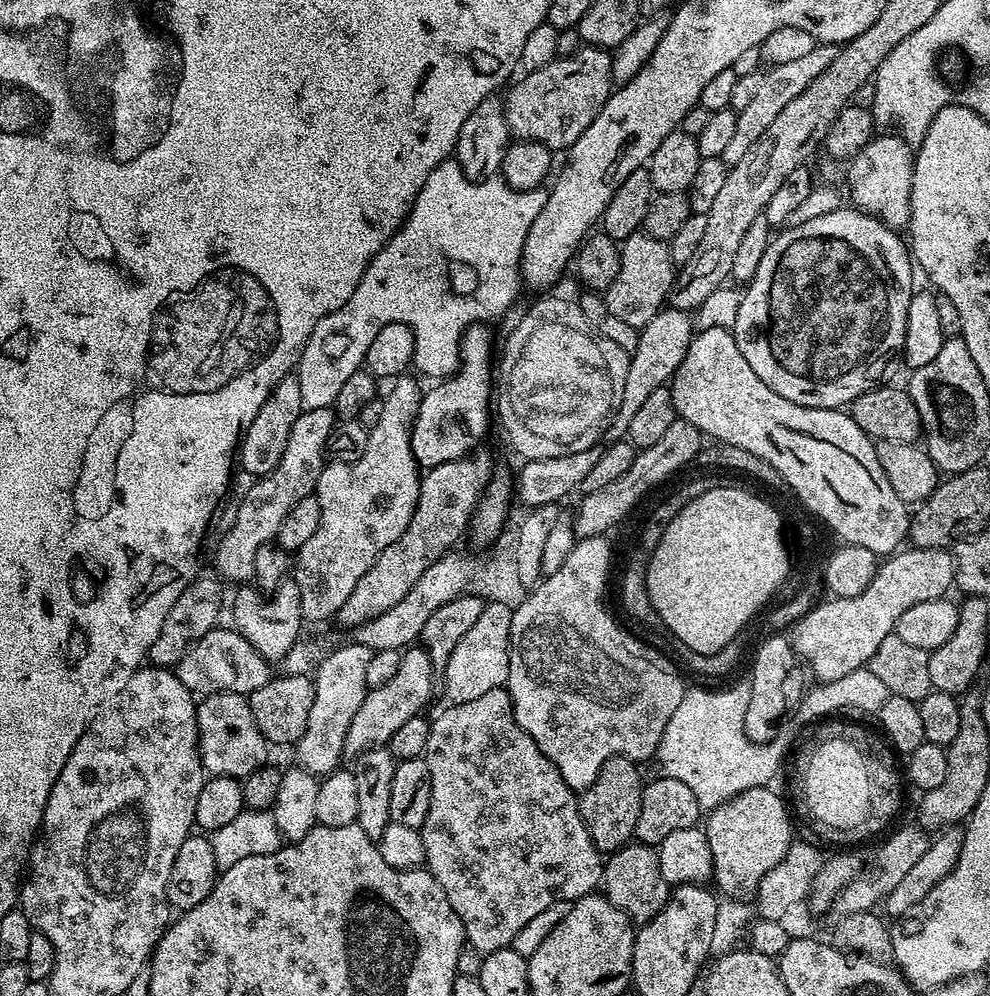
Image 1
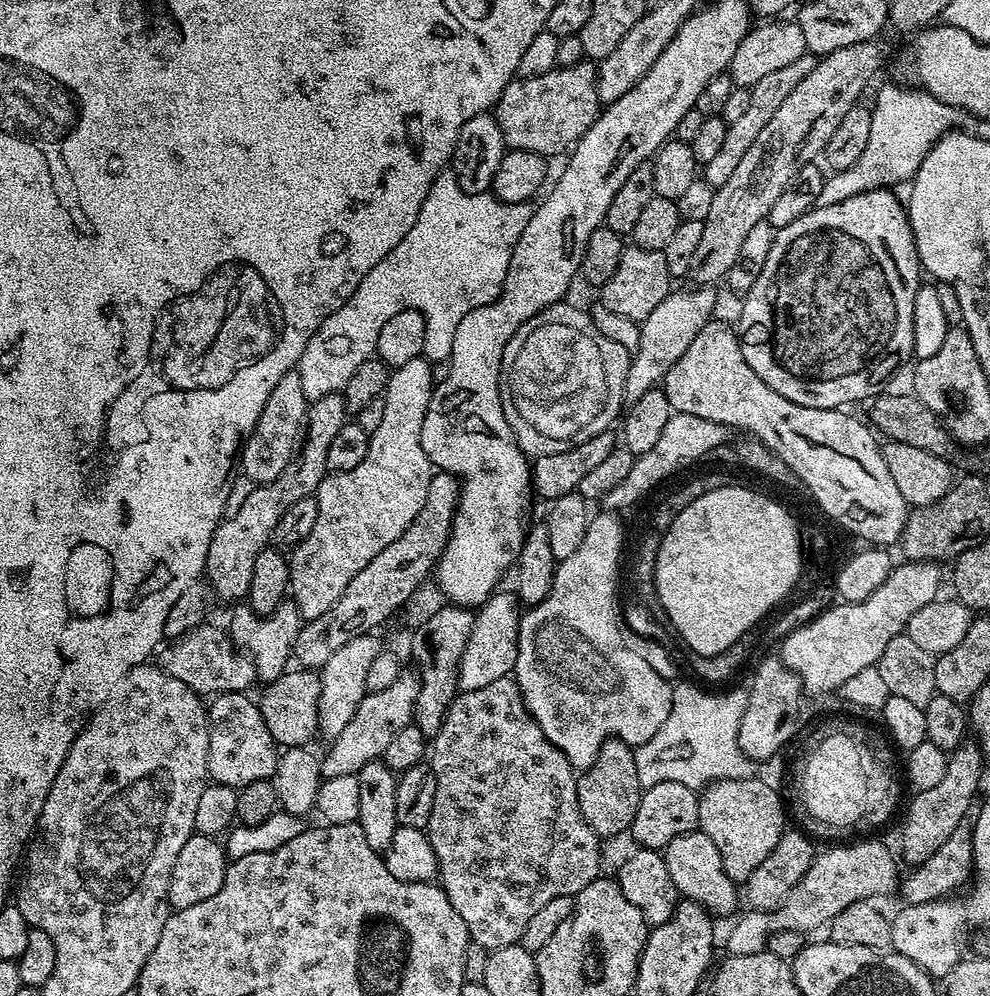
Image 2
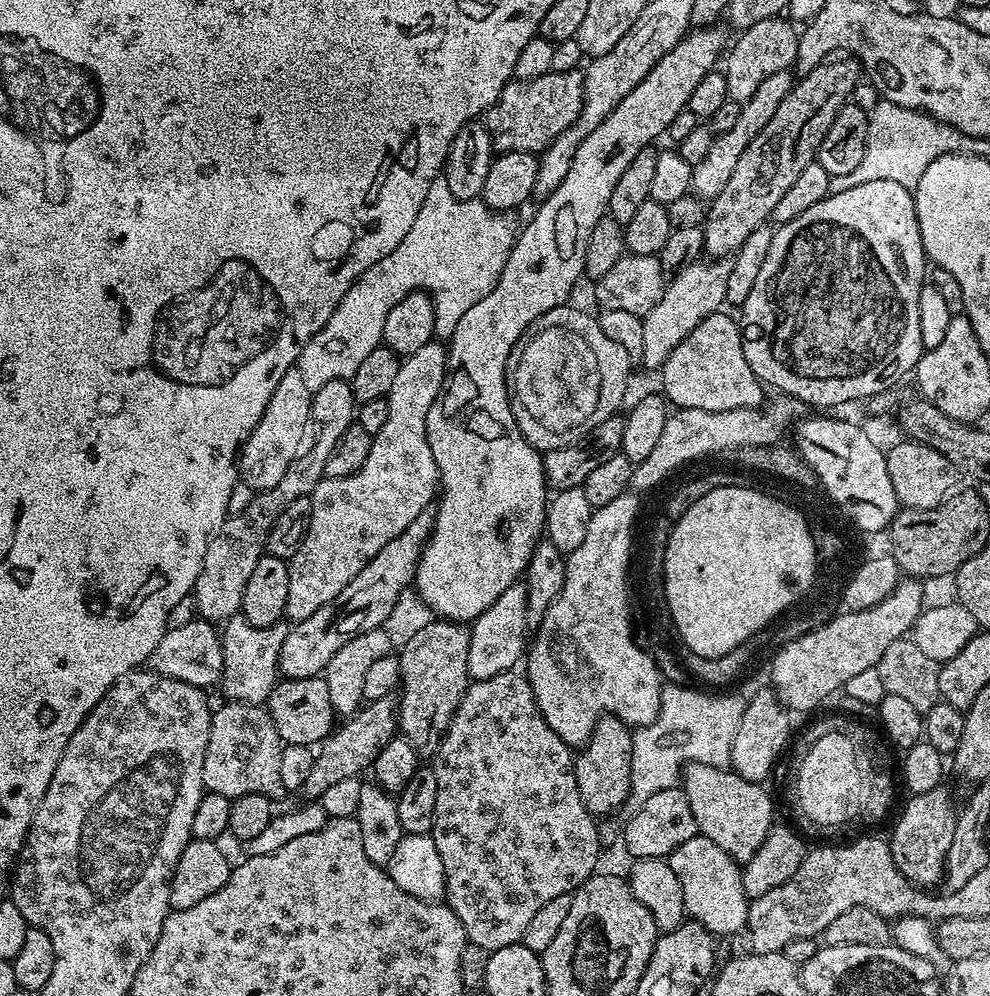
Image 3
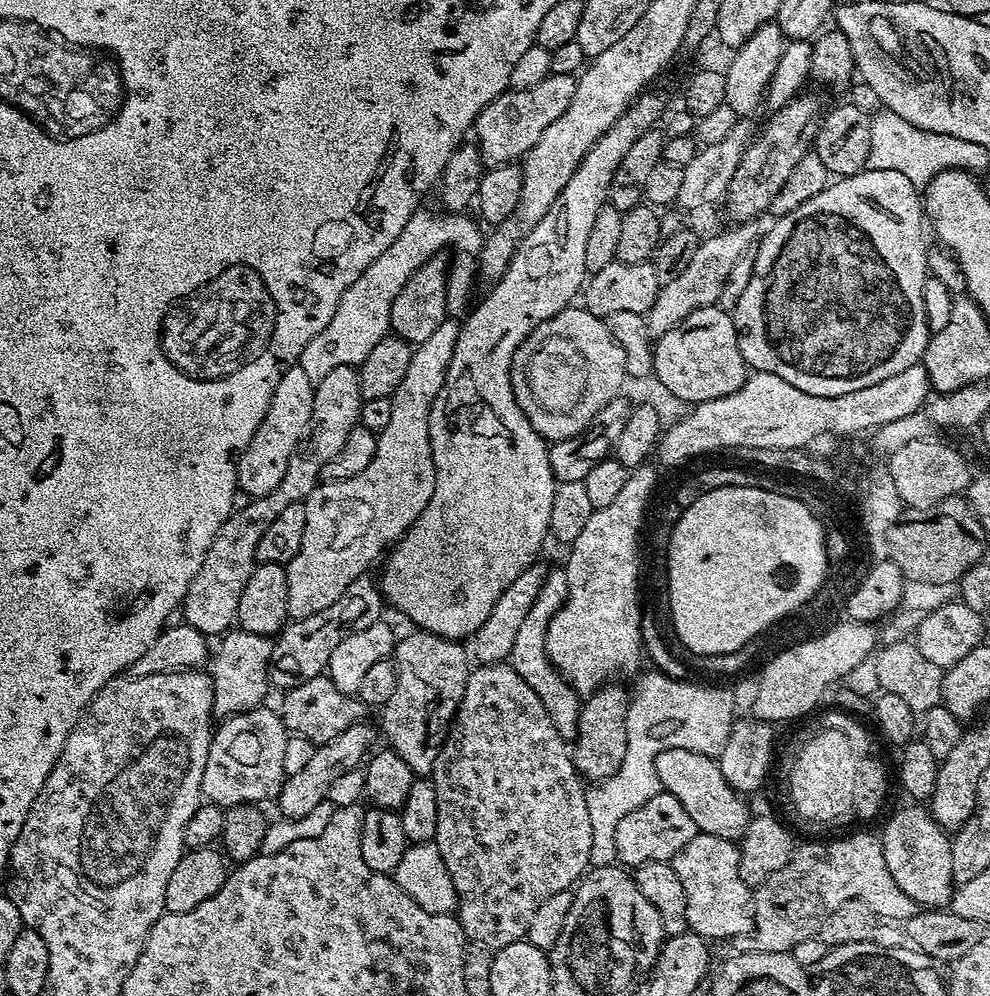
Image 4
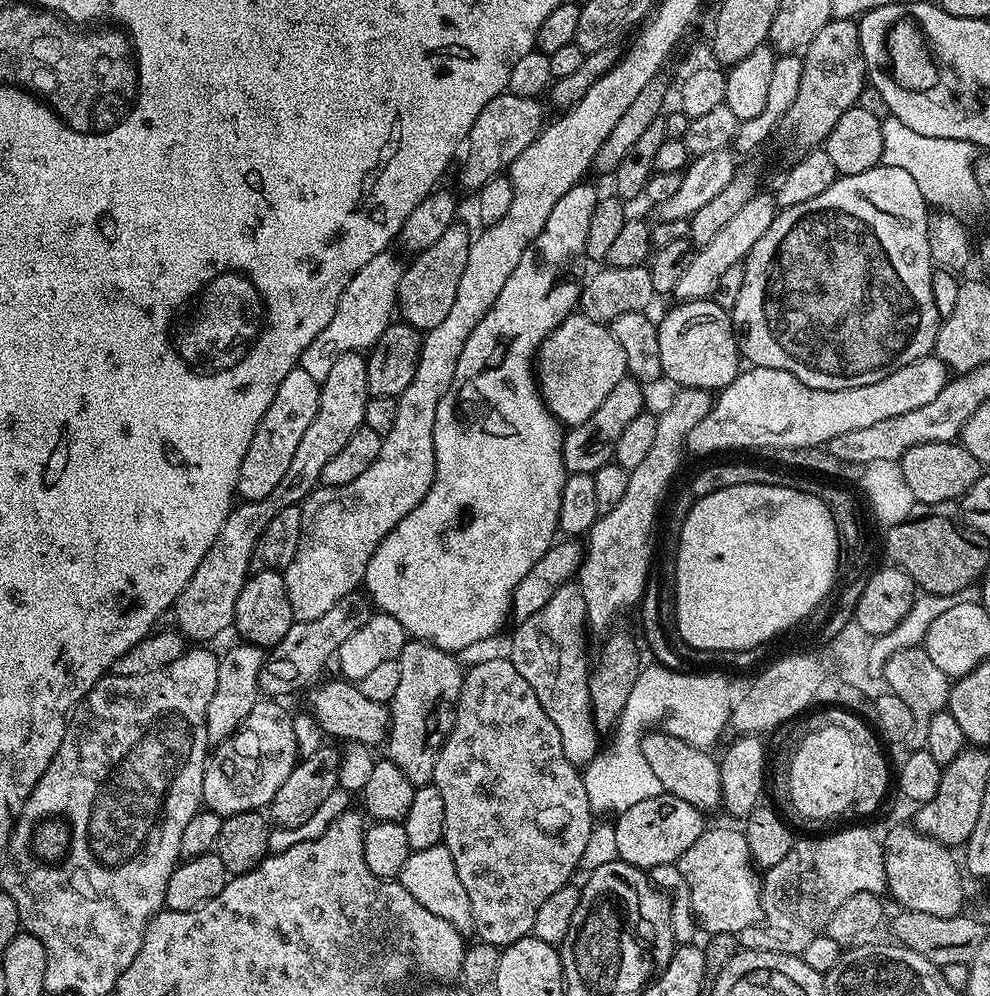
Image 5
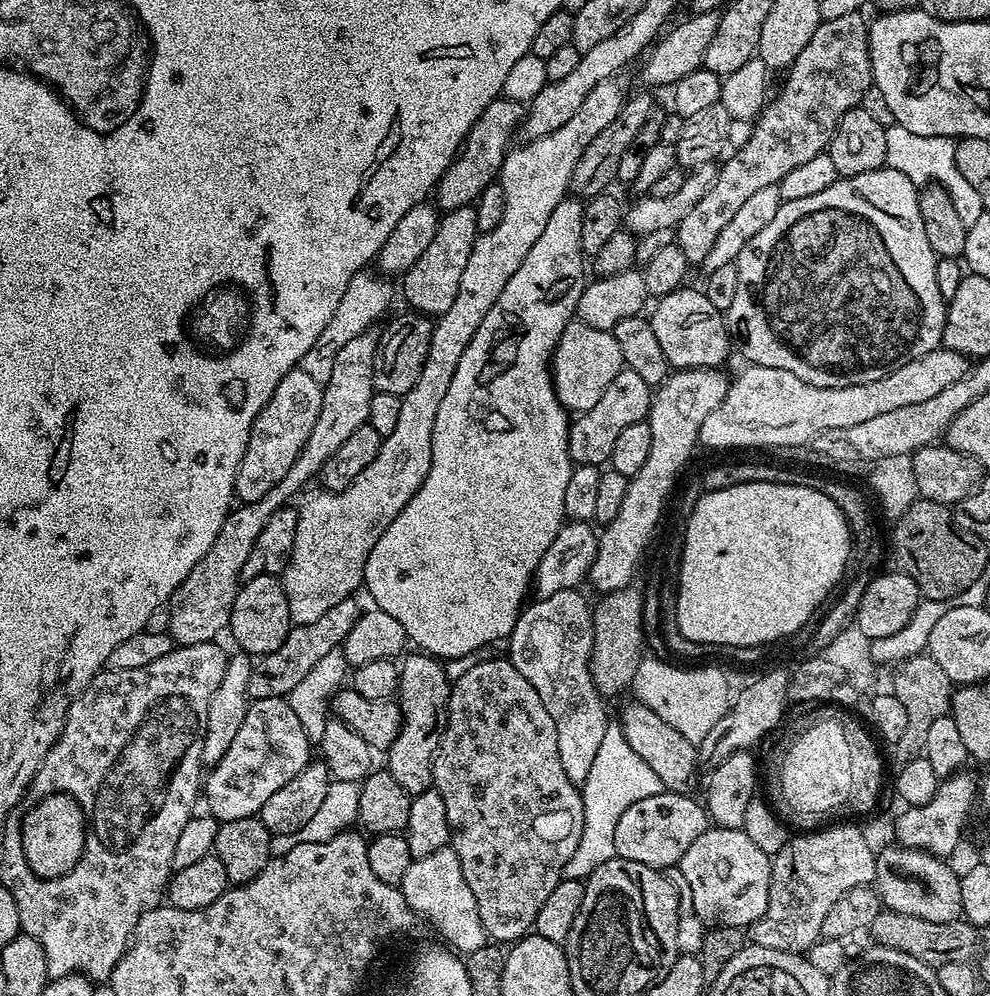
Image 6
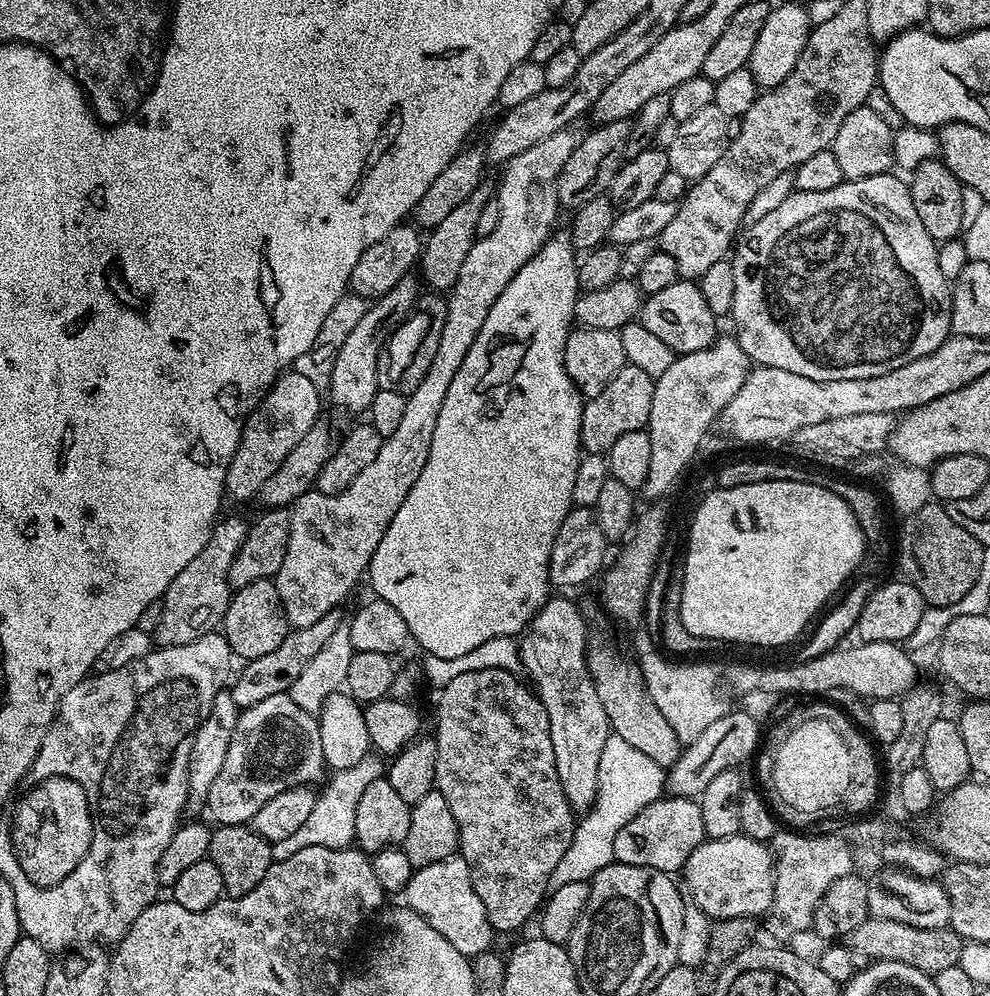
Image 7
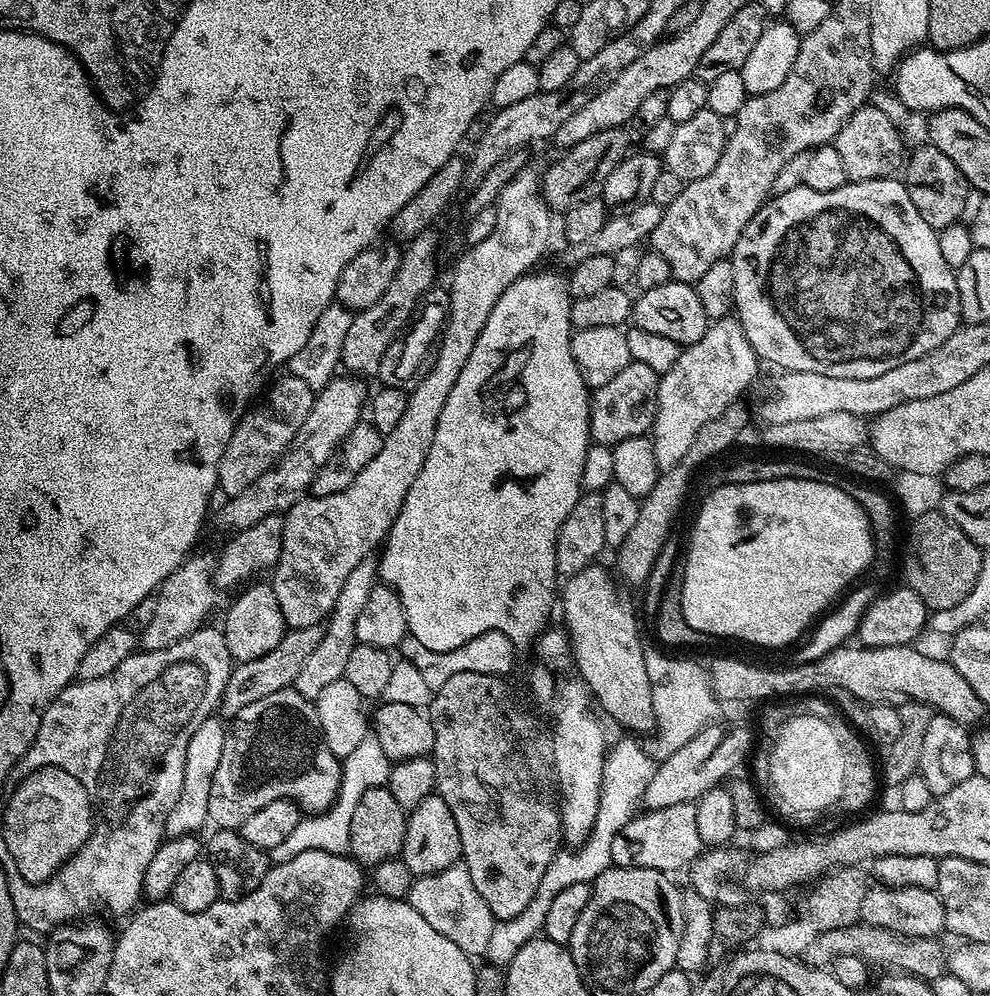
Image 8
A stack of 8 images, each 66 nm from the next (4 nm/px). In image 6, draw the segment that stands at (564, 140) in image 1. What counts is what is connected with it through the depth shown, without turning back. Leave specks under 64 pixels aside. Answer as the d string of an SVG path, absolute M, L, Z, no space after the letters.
M503 98L490 102L490 106L482 110L478 122L474 122L474 126L468 132L468 138L456 159L444 171L440 183L434 189L434 203L441 213L469 207L480 197L482 190L486 190L486 186L490 186L499 177L504 157L508 155L513 143L512 136L514 140L525 111L525 105L519 104L517 100Z

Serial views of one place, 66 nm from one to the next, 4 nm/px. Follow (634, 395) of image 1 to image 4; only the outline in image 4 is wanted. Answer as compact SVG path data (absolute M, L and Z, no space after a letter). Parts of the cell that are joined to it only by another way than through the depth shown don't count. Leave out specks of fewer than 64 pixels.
M740 222L732 226L729 232L720 232L709 240L701 239L698 251L694 254L694 259L686 265L686 270L682 270L682 274L678 274L674 282L661 287L654 306L647 312L646 319L652 337L659 338L674 326L678 326L678 322L694 314L694 310L711 308L719 301L722 286L730 274L730 269L734 267L734 262L738 262L738 258L742 258L742 254L757 243L762 232L758 225L756 222Z

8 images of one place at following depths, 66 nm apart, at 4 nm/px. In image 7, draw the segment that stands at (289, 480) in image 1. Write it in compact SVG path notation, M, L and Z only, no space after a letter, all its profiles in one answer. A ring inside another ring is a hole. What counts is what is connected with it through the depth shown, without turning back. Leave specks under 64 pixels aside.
M409 274L394 286L384 296L371 301L365 307L362 318L358 318L358 323L350 334L346 334L346 342L338 350L338 354L332 360L332 377L326 389L327 395L332 395L332 400L344 412L367 413L370 402L374 402L374 394L380 391L378 386L378 354L386 346L386 342L398 330L398 326L410 315L415 308L422 288L417 277ZM226 516L217 519L210 534L210 542L206 542L202 554L198 554L194 562L188 563L186 570L182 570L182 574L178 574L178 578L174 578L174 582L170 582L162 593L158 604L160 621L154 629L154 640L159 647L182 646L221 627L233 593L233 589L228 586L230 562L234 562L242 542L246 542L250 527L247 519L244 521L240 516Z

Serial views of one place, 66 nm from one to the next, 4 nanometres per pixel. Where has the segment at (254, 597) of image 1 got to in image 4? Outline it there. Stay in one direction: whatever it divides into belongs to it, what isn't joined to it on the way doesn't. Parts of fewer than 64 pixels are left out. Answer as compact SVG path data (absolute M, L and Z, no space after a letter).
M236 626L233 627L231 630L223 633L219 637L218 643L220 645L215 645L214 651L211 653L210 656L210 675L212 677L212 715L216 718L227 718L229 716L237 716L240 712L249 712L252 708L258 708L261 707L265 703L264 700L268 696L268 692L270 693L270 685L268 682L268 663L270 662L270 654L272 653L272 646L273 641L269 639L267 636L263 636L262 634L250 634L247 632L245 628Z

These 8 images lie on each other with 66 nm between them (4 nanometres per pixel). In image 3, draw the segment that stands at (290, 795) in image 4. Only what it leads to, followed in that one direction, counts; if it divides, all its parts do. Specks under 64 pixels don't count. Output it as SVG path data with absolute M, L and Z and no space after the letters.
M392 698L369 700L352 716L347 717L332 735L319 745L315 753L314 766L310 766L310 778L306 778L302 789L303 795L308 795L308 798L319 798L326 794L326 790L330 790L330 786L342 782L342 778L357 778L361 775L360 772L367 773L378 750L382 750L382 746L386 746L386 742L390 742L398 734L397 707L397 701Z

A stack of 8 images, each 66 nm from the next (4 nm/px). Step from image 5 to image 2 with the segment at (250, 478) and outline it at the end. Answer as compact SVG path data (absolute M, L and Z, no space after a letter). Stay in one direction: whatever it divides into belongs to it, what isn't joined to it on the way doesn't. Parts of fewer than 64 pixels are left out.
M299 371L282 374L278 386L270 390L270 398L266 398L266 406L262 406L262 414L254 430L246 437L238 456L239 467L244 467L253 485L274 482L274 478L282 475L297 459L308 422L309 403L306 390L302 390Z

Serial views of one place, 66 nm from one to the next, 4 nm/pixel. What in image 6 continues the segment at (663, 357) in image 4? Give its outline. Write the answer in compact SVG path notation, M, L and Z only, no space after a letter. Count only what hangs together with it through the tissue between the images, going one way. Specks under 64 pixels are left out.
M685 286L655 301L656 309L650 313L654 334L662 345L673 369L720 368L730 352L730 337L725 313L714 310L710 298L699 287Z

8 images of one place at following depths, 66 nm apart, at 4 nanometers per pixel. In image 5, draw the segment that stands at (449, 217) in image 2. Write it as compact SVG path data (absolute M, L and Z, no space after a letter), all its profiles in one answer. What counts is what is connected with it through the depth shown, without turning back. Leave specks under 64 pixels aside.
M387 251L370 258L370 262L350 278L350 286L342 290L342 298L338 302L338 310L334 310L334 318L330 318L330 326L326 326L326 330L322 330L322 334L318 334L318 338L314 338L300 356L298 366L306 370L310 378L323 382L326 374L330 374L330 366L334 366L334 358L353 350L371 349L388 328L394 316L394 294L405 270L405 265L399 264L392 255Z

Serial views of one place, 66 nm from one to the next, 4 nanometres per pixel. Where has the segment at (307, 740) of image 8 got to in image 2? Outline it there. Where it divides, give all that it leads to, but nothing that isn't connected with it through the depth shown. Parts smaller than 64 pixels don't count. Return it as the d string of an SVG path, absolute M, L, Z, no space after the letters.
M221 692L215 697L213 704L207 705L208 713L208 736L214 736L214 740L222 742L220 746L220 756L226 756L226 770L224 770L224 760L222 760L222 774L215 783L225 784L234 789L245 788L247 784L253 784L259 780L271 780L276 773L276 762L278 759L278 745L273 740L270 730L266 730L266 722L262 722L259 703L255 699L251 700L251 695L243 692Z

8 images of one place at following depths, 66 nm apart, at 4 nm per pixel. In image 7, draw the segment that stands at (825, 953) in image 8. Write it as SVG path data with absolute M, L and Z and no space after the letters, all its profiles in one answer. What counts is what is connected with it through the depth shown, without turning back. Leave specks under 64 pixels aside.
M869 917L862 926L858 926L858 930L852 931L848 942L853 951L868 956L864 958L869 961L906 962L906 966L914 966L914 970L922 970L933 978L939 977L939 972L944 972L947 968L955 969L959 965L964 948L964 941L951 927L926 930L895 922L894 919L876 917Z

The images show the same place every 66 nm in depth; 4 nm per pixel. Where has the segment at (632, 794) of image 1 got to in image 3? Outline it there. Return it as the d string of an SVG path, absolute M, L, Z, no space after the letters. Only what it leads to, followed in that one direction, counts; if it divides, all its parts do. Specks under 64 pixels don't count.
M605 714L598 718L590 738L575 753L576 781L578 794L593 817L608 816L615 808L628 800L631 788L631 750L634 732L629 725L623 724L617 716Z

